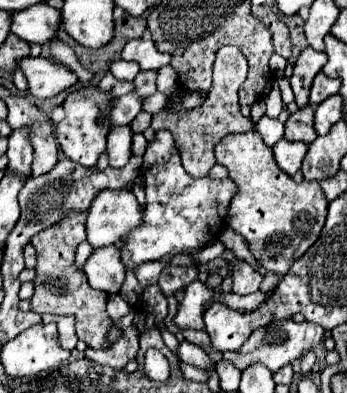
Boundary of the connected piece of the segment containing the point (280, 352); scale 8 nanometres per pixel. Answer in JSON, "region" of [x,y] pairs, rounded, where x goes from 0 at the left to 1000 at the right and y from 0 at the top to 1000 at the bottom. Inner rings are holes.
{"region":[[[793,814],[764,835],[741,835],[683,896],[643,896],[643,916],[671,921],[689,941],[706,941],[729,921],[758,921],[781,947],[798,947],[821,926],[839,926],[844,916],[867,911],[885,891],[908,885],[931,865],[934,837],[919,824],[896,824],[885,814],[867,824],[844,814]]]}

